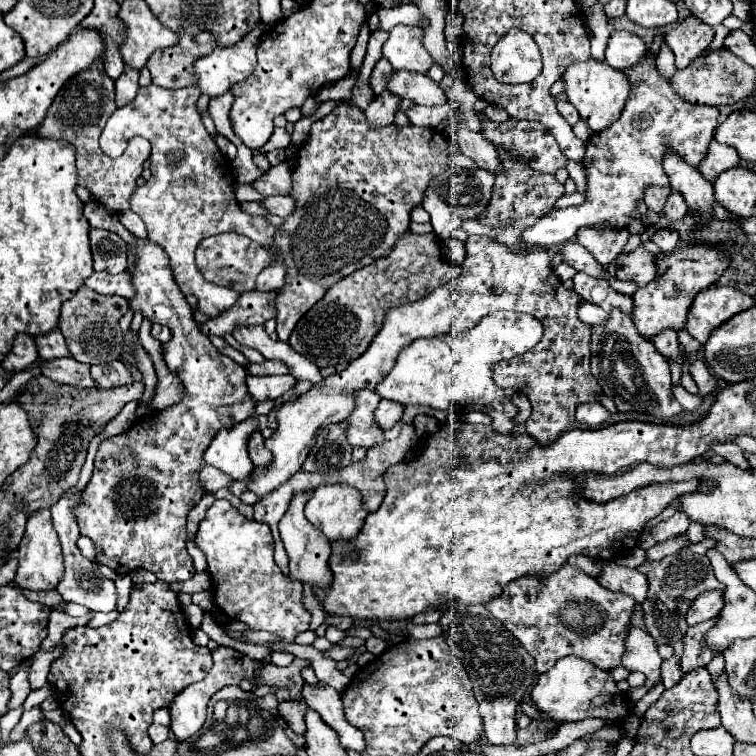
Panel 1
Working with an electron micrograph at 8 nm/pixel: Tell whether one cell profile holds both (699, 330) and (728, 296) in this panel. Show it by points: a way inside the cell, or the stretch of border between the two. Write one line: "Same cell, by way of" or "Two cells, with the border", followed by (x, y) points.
Same cell, by way of (702, 321), (718, 305)

